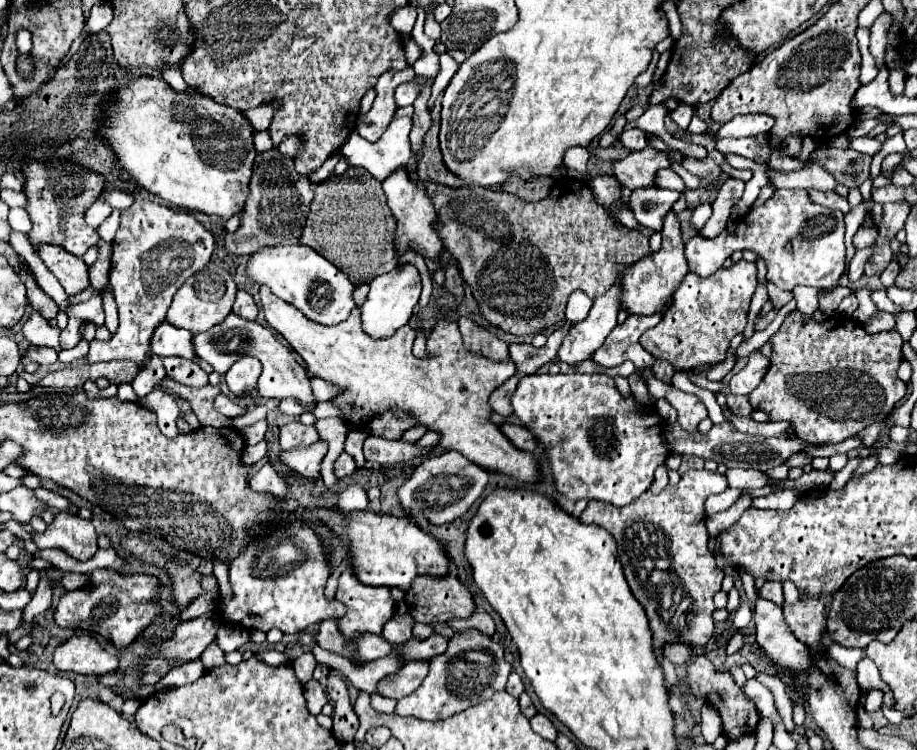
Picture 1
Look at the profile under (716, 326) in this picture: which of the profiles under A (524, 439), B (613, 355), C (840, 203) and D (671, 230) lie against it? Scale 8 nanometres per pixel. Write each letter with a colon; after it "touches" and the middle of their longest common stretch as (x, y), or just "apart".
A: apart
B: touches (643, 332)
C: apart
D: touches (675, 291)

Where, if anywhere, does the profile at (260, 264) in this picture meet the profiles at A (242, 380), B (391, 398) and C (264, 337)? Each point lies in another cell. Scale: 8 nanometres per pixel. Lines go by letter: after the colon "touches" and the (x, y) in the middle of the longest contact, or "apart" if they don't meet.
A: apart
B: touches (303, 313)
C: apart

